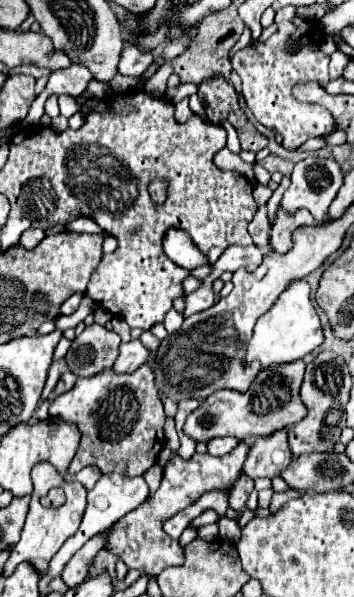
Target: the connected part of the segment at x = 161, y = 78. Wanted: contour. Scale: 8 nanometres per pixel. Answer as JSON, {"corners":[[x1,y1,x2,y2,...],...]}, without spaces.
{"corners":[[164,64,156,70,156,74,152,78,148,78,146,82,146,92,154,98,162,98,166,94,167,81,171,74,173,74,173,68,170,68,170,64]]}

